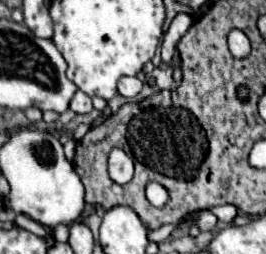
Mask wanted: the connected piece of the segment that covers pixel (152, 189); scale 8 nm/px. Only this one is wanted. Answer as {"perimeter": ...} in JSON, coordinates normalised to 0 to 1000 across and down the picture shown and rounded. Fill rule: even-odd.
{"perimeter":[[[568,713],[568,720],[553,728],[545,760],[553,760],[560,799],[583,807],[583,815],[613,815],[613,807],[635,791],[635,752],[628,752],[613,728],[583,720],[583,713]]]}

